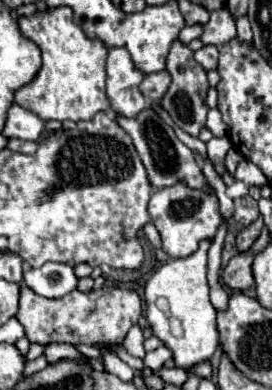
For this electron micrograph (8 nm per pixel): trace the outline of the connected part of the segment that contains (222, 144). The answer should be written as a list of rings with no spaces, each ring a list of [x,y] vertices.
[[[211,138],[207,142],[207,158],[211,160],[211,164],[219,176],[223,176],[223,172],[225,172],[225,154],[229,152],[229,148],[231,148],[229,138]]]

